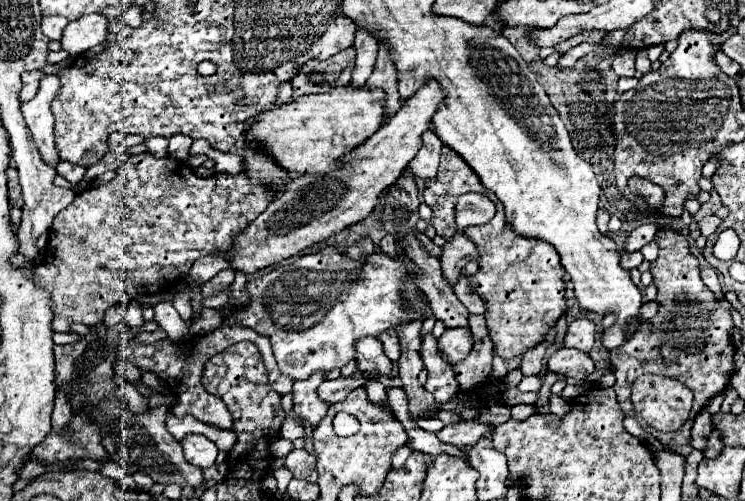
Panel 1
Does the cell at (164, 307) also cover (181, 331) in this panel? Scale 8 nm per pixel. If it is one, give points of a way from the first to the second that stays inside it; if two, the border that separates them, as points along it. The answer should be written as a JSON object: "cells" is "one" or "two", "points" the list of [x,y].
{"cells":"one","points":[[173,313]]}

